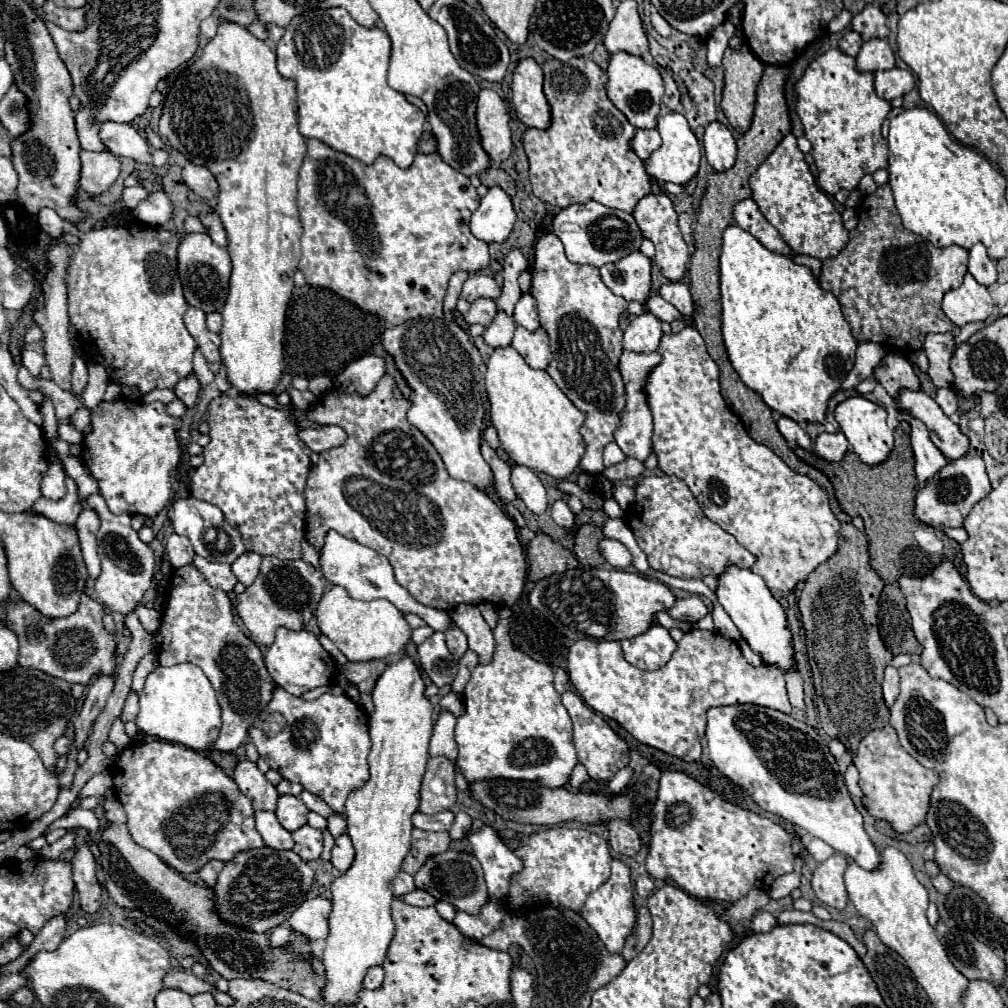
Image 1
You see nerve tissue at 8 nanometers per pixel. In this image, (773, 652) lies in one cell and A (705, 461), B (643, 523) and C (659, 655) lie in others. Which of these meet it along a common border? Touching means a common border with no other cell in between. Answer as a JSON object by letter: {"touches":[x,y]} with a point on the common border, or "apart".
{"A":{"touches":[765,583]},"B":{"touches":[732,564]},"C":"apart"}

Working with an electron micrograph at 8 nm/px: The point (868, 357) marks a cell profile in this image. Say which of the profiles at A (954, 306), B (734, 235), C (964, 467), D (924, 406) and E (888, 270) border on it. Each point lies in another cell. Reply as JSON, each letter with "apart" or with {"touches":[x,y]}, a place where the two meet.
{"A":"apart","B":{"touches":[852,366]},"C":"apart","D":"apart","E":{"touches":[874,342]}}

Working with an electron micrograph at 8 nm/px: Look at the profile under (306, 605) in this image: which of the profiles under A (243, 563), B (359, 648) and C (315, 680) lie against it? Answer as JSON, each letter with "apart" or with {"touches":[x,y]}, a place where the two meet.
{"A":{"touches":[257,573]},"B":{"touches":[317,603]},"C":{"touches":[285,628]}}

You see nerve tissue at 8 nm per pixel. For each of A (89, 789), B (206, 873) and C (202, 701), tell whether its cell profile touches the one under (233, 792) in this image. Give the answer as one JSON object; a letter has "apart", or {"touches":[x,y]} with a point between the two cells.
{"A":{"touches":[113,783]},"B":{"touches":[210,860]},"C":{"touches":[178,743]}}

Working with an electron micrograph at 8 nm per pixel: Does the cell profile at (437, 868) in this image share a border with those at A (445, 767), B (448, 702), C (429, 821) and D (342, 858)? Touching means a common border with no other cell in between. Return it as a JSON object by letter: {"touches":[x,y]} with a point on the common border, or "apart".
{"A":"apart","B":"apart","C":"apart","D":"apart"}

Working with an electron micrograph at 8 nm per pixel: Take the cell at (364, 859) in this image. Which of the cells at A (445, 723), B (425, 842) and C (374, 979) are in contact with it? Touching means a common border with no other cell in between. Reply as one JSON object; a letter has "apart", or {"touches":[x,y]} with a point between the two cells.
{"A":{"touches":[430,740]},"B":{"touches":[409,849]},"C":{"touches":[367,971]}}

